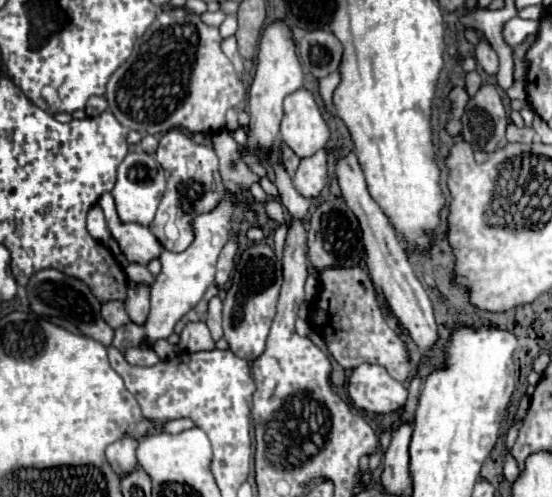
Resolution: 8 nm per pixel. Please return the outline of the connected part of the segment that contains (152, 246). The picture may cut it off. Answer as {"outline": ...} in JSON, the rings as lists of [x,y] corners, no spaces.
{"outline":[[[106,192],[100,198],[98,204],[104,210],[108,228],[112,232],[112,236],[118,240],[120,250],[126,256],[128,262],[136,262],[136,264],[146,266],[150,260],[154,260],[154,258],[160,256],[160,252],[164,248],[158,242],[158,238],[148,230],[148,226],[142,226],[142,224],[122,224],[118,220],[112,194]]]}

